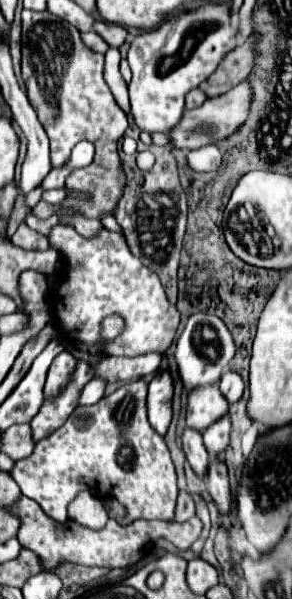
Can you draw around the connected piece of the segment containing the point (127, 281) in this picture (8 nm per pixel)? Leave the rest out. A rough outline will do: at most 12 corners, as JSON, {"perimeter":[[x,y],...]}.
{"perimeter":[[57,225],[71,265],[53,305],[65,337],[93,345],[109,355],[165,353],[179,311],[123,235]]}

